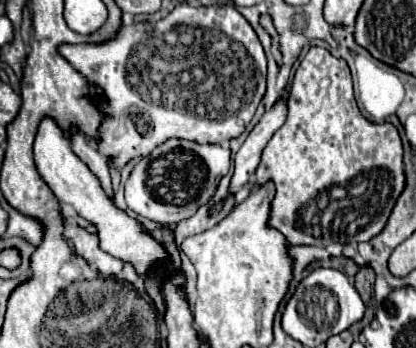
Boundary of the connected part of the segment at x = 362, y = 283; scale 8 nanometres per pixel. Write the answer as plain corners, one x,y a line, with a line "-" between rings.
369,265
361,267
357,271
357,275
355,275
355,287
357,287
357,291
359,291
359,295
361,295
363,301
369,301
371,299
373,283
375,283
375,271

